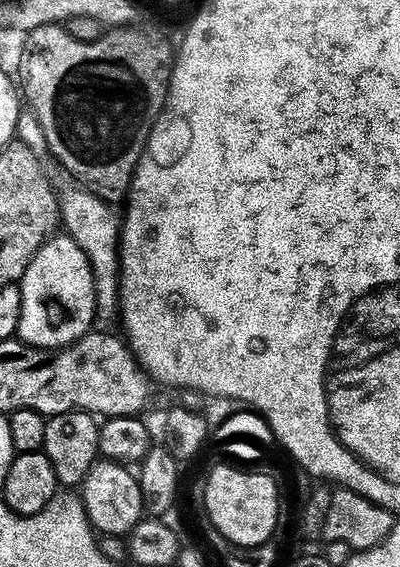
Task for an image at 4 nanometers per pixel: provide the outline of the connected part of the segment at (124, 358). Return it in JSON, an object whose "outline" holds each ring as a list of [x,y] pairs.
{"outline":[[[94,333],[83,339],[77,348],[82,355],[82,403],[102,407],[102,417],[110,411],[126,411],[130,417],[138,417],[150,399],[151,384],[129,346],[119,339]]]}

